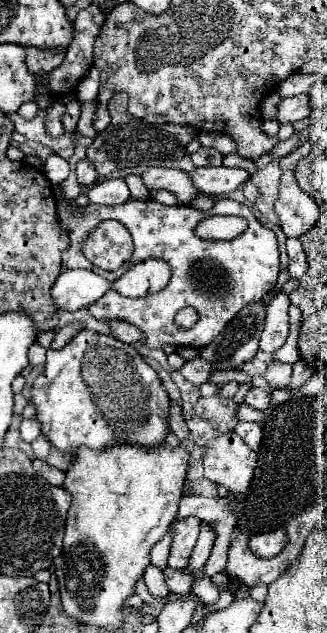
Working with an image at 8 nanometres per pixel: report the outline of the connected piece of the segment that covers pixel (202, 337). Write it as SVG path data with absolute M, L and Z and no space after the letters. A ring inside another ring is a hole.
M222 198L216 200L214 206L208 212L200 212L192 206L166 206L156 200L128 200L126 204L120 204L116 208L100 206L100 204L88 204L84 208L72 206L72 204L58 204L58 222L70 236L70 248L62 256L62 266L66 270L72 268L88 268L98 272L108 282L118 280L128 268L136 266L142 260L158 258L164 260L170 270L170 282L166 288L162 288L156 294L148 294L142 298L128 298L122 296L116 290L108 290L102 298L86 306L90 316L96 320L124 320L132 326L136 326L144 334L144 344L148 348L164 348L164 346L192 346L192 348L204 348L208 346L222 328L248 304L258 302L266 296L276 284L278 278L278 242L272 230L264 228L252 210L246 204ZM216 214L234 214L248 220L248 228L244 234L230 242L222 240L202 240L194 234L194 226L210 216ZM102 220L120 220L132 234L134 240L134 254L132 260L114 272L108 270L96 270L92 264L84 266L84 254L80 252L80 244L84 240L84 234L88 234L94 226L98 226ZM192 306L198 310L198 322L190 330L180 330L174 326L174 316L178 310Z

